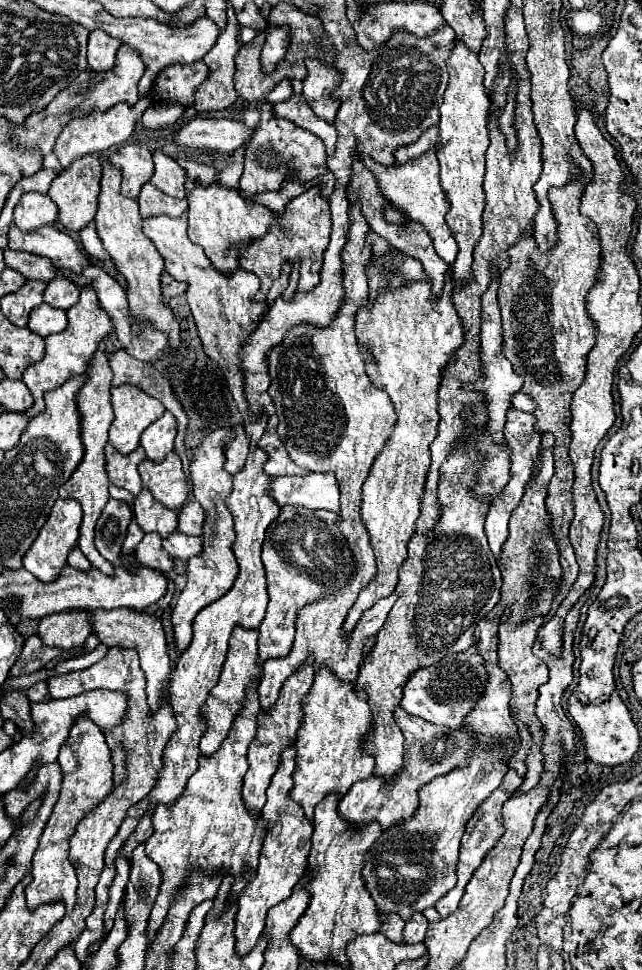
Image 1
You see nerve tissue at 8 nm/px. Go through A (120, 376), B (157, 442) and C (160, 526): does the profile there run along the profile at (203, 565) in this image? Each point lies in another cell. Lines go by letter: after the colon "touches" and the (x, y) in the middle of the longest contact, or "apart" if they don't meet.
A: touches (190, 472)
B: apart
C: apart

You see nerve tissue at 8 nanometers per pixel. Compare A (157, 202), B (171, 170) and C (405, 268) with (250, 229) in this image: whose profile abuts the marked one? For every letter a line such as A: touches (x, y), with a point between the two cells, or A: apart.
A: touches (188, 205)
B: touches (185, 188)
C: apart

